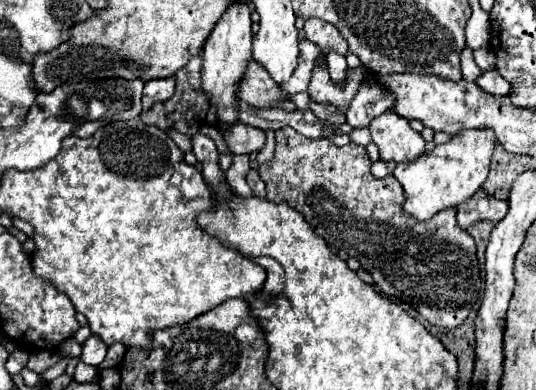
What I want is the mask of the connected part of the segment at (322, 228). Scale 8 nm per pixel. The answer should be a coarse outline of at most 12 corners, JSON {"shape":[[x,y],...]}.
{"shape":[[276,130],[260,164],[384,294],[460,326],[482,292],[454,208],[402,212],[366,146]]}

